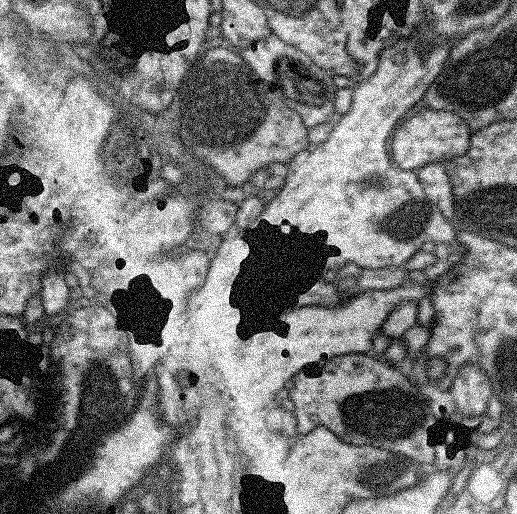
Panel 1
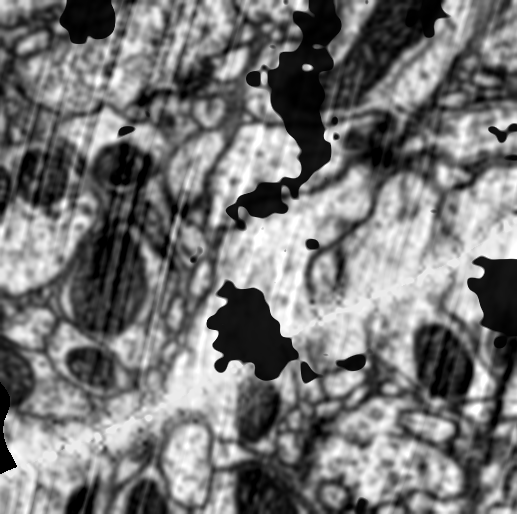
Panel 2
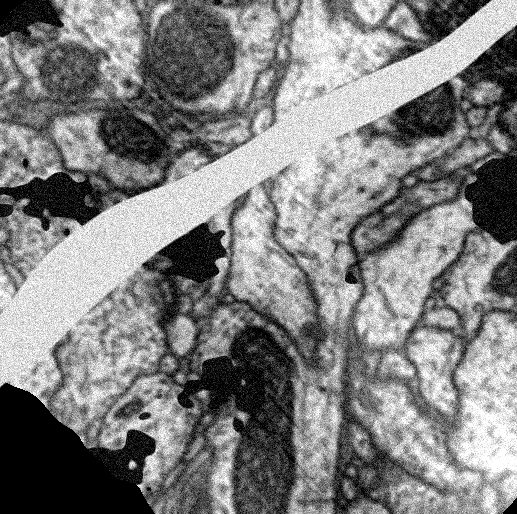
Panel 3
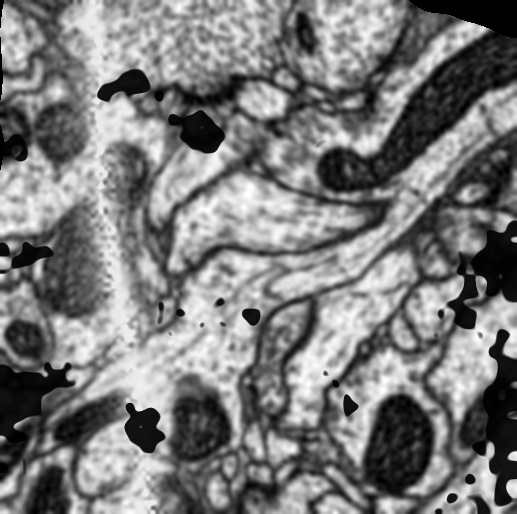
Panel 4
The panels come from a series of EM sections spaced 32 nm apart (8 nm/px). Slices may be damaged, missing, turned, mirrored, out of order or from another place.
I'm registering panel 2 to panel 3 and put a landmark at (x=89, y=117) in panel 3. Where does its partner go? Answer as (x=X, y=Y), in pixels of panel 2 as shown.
(x=88, y=154)

